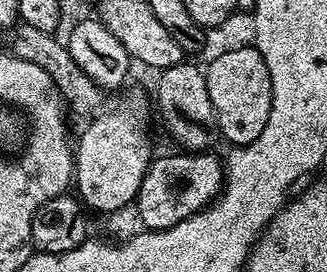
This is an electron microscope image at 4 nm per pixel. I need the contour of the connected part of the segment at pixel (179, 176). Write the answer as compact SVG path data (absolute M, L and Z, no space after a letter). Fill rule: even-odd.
M213 151L177 153L179 156L162 156L151 159L150 169L140 182L136 209L142 219L141 227L146 230L171 228L184 218L192 218L202 208L206 208L221 192L224 183L224 164L213 155Z

